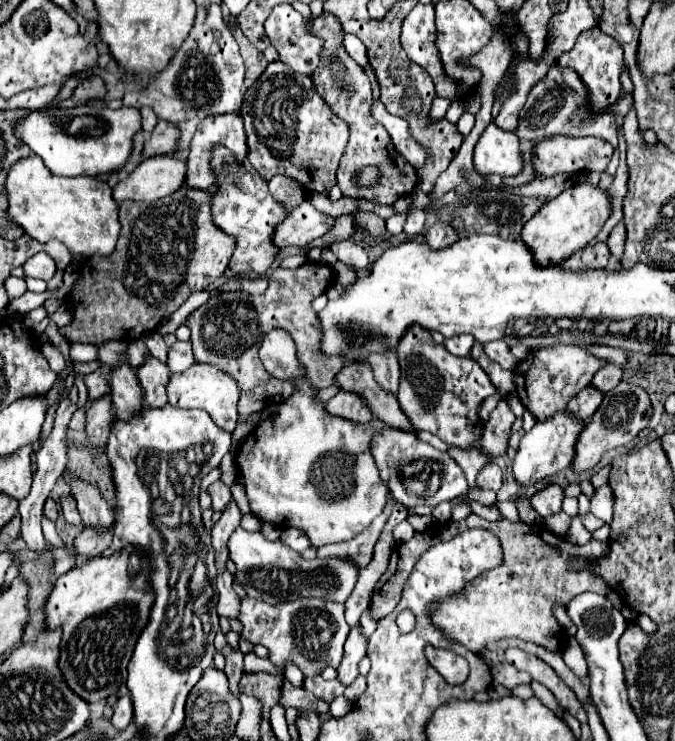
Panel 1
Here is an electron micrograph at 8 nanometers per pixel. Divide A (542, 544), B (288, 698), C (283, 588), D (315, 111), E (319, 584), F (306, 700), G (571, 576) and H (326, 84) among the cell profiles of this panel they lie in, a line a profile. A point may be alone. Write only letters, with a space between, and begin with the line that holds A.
A G
B F
C E
D
H

